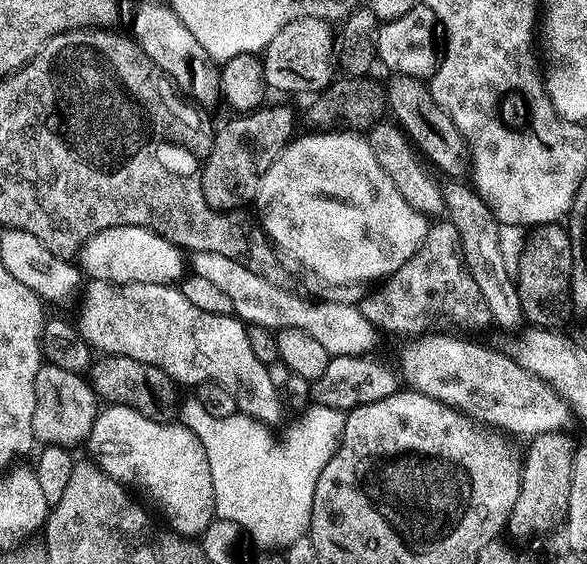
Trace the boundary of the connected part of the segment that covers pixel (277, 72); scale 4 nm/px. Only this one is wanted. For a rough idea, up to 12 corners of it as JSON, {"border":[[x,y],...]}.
{"border":[[297,19],[261,56],[267,88],[309,93],[336,75],[325,19]]}

